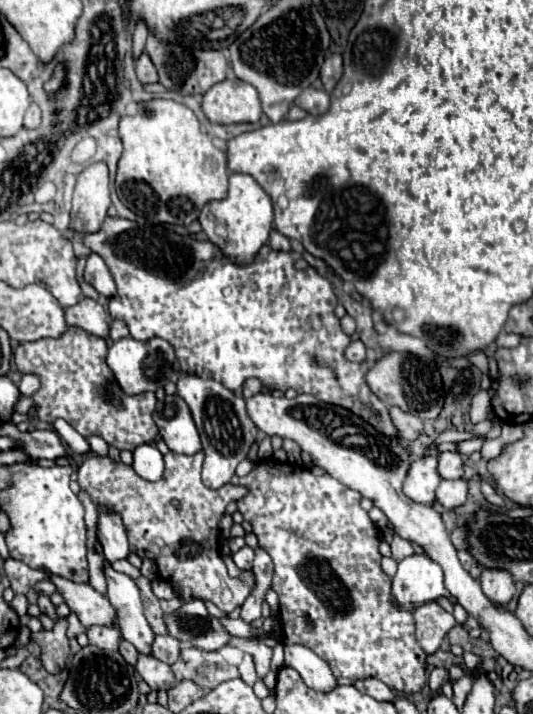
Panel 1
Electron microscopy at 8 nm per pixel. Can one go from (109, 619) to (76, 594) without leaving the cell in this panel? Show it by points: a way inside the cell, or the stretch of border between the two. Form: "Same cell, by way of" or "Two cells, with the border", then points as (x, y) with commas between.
Same cell, by way of (90, 604)

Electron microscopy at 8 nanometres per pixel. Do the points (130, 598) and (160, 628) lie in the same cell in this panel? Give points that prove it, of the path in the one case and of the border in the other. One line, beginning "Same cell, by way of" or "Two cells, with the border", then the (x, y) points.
Two cells, with the border (136, 581), (140, 590), (140, 597), (142, 598), (144, 615), (155, 636)

